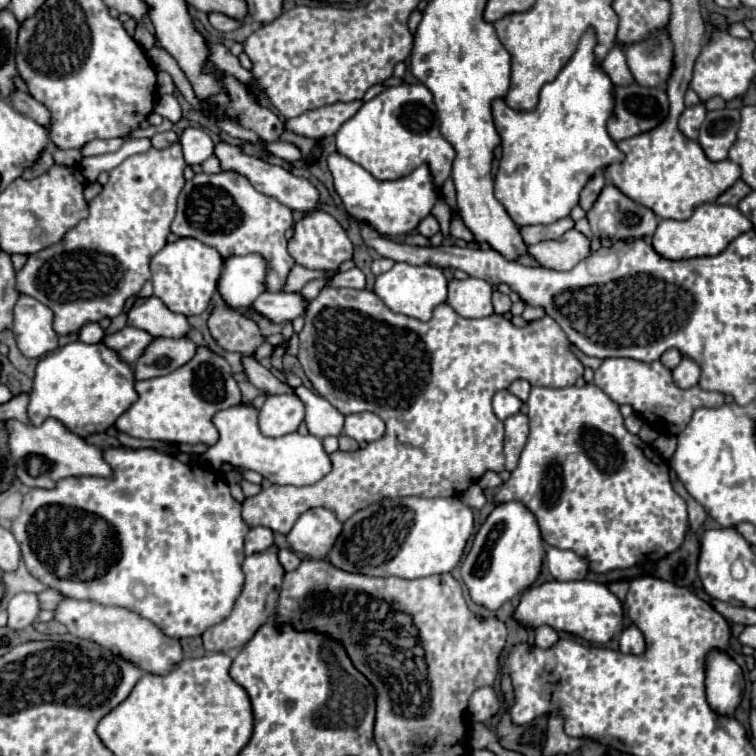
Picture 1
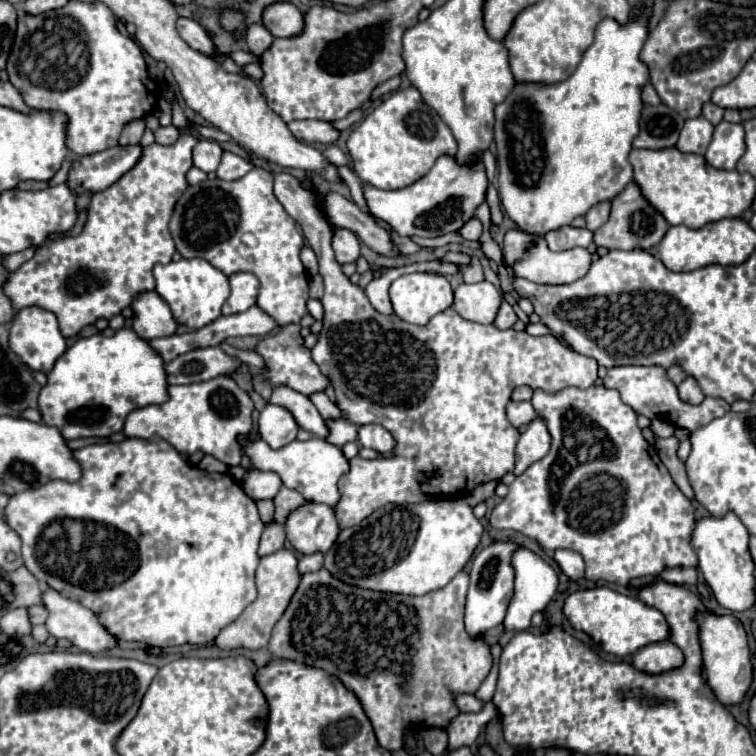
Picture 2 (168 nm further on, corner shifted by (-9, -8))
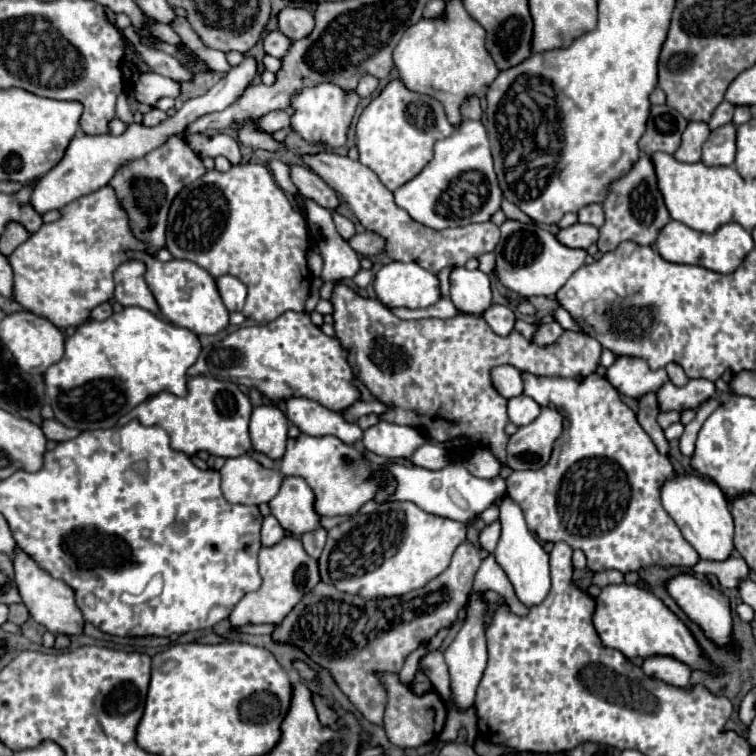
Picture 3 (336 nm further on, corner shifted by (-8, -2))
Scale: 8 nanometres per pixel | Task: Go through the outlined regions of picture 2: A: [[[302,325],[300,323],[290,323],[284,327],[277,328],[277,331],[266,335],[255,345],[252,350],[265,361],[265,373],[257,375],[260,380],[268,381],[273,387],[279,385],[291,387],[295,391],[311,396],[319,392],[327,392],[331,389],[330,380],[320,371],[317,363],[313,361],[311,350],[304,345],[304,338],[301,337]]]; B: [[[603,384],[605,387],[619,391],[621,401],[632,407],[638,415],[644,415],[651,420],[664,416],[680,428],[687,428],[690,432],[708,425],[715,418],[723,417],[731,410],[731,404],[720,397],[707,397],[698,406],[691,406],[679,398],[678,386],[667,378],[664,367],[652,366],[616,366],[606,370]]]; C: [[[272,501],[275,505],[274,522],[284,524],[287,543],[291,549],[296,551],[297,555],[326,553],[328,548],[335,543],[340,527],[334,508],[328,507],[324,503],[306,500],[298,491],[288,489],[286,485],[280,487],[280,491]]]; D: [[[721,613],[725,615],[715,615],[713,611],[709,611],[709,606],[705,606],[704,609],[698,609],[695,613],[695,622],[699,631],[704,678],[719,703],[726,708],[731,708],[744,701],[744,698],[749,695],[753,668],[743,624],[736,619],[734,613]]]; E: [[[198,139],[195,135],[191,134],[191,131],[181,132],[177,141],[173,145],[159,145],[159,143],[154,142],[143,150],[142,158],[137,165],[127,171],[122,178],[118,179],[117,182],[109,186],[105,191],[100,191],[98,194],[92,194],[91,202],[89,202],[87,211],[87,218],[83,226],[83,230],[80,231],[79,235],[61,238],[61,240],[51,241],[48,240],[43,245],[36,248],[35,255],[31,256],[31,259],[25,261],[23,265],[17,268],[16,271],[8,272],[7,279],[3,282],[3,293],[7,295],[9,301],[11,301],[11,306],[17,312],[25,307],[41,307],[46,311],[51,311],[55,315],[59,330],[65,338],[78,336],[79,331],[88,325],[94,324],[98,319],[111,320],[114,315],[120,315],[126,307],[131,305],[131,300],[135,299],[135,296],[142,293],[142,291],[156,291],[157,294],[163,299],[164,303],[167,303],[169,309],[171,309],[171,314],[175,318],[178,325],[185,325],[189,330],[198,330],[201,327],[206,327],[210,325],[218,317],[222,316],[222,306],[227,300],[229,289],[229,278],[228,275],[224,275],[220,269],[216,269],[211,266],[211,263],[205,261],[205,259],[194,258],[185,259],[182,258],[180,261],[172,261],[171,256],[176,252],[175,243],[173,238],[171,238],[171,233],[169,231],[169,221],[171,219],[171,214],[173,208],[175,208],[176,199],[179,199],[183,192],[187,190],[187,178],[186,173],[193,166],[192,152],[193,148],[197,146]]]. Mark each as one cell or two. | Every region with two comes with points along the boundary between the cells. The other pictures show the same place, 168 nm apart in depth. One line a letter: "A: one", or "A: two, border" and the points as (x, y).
A: one
B: one
C: two, border (305, 501), (298, 504), (288, 513), (283, 520), (284, 523)
D: one
E: two, border (171, 261), (157, 263), (152, 268), (154, 289)

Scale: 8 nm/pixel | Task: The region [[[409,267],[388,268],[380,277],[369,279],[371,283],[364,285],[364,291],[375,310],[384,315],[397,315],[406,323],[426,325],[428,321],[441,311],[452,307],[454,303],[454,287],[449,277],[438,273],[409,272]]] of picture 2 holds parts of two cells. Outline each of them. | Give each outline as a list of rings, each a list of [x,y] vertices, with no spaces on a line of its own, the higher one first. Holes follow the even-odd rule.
[[[409,267],[388,268],[385,269],[385,273],[383,275],[381,274],[380,277],[371,277],[369,279],[371,283],[364,285],[364,291],[375,310],[384,315],[394,314],[388,293],[389,286],[393,280],[401,275],[408,274],[409,271],[412,271]]]
[[[409,272],[401,275],[393,280],[388,293],[394,315],[415,325],[426,325],[432,317],[452,307],[454,303],[454,287],[449,277],[438,273]]]

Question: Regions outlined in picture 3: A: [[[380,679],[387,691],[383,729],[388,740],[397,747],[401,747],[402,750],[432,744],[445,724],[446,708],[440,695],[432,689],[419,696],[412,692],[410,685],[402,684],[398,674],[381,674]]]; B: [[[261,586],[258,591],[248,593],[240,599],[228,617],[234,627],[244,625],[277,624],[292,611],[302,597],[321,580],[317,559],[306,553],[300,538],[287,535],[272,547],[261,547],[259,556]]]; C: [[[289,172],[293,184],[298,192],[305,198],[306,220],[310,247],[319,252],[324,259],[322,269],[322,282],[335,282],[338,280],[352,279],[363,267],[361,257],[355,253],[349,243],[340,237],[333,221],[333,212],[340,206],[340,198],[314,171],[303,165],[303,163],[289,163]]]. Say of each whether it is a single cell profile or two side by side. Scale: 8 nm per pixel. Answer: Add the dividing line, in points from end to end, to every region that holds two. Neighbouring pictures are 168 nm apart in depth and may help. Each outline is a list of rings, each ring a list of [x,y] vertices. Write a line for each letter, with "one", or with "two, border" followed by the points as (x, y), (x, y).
A: one
B: one
C: two, border (305, 200), (313, 200), (332, 212)

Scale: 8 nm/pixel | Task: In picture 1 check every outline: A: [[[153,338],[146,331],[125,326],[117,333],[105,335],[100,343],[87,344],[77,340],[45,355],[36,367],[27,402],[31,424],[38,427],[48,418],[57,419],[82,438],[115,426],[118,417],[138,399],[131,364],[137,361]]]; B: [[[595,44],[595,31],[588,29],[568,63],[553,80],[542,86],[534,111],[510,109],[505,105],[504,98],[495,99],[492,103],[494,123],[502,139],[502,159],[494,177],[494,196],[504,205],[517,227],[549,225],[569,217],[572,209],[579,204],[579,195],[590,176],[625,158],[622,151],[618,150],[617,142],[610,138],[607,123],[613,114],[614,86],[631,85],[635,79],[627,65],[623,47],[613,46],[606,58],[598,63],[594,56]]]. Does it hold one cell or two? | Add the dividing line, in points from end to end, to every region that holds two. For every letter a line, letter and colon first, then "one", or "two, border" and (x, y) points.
A: two, border (100, 342), (111, 349), (121, 360), (130, 364)
B: two, border (599, 62), (601, 70), (614, 85)

